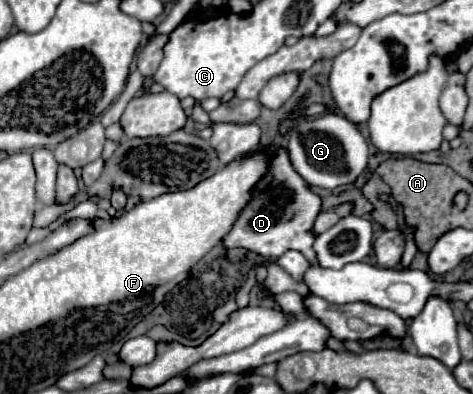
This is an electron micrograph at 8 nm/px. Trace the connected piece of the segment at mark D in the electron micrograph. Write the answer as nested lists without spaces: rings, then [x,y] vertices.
[[[268,143],[258,145],[256,151],[272,153],[268,161],[268,171],[252,189],[248,205],[244,207],[244,211],[240,211],[236,223],[232,225],[232,231],[222,239],[222,247],[224,249],[244,247],[264,259],[278,259],[280,255],[286,253],[286,249],[294,249],[300,251],[310,261],[310,265],[318,265],[316,253],[312,251],[312,243],[316,239],[312,227],[318,213],[322,211],[322,199],[316,193],[312,193],[308,183],[304,183],[304,179],[294,171],[284,147]]]

